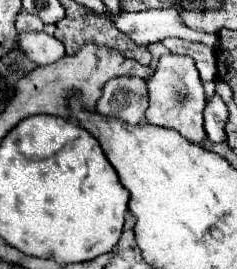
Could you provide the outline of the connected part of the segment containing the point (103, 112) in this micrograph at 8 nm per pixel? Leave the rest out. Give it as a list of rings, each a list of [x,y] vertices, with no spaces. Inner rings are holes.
[[[118,76],[106,82],[96,112],[102,118],[120,118],[128,124],[140,124],[148,108],[148,90],[142,78]]]

